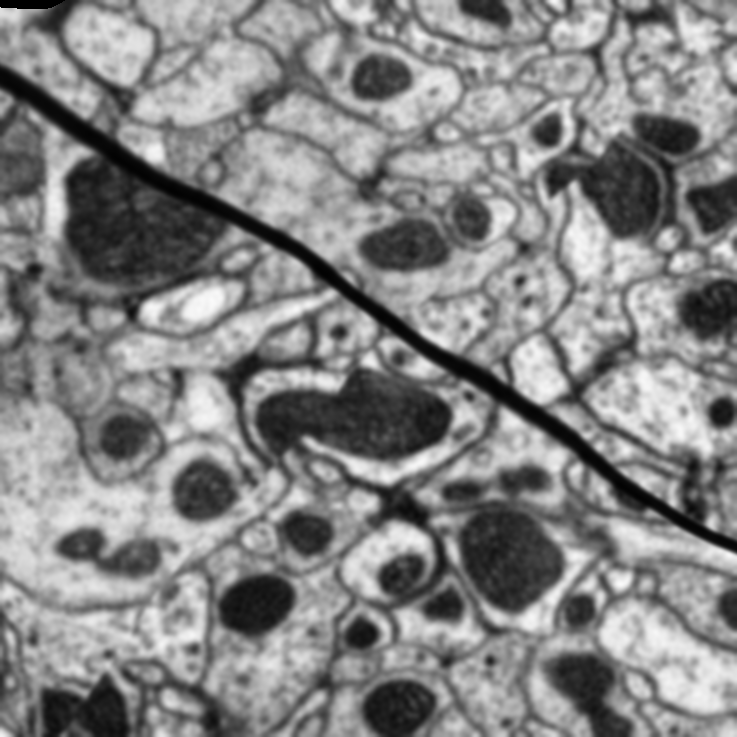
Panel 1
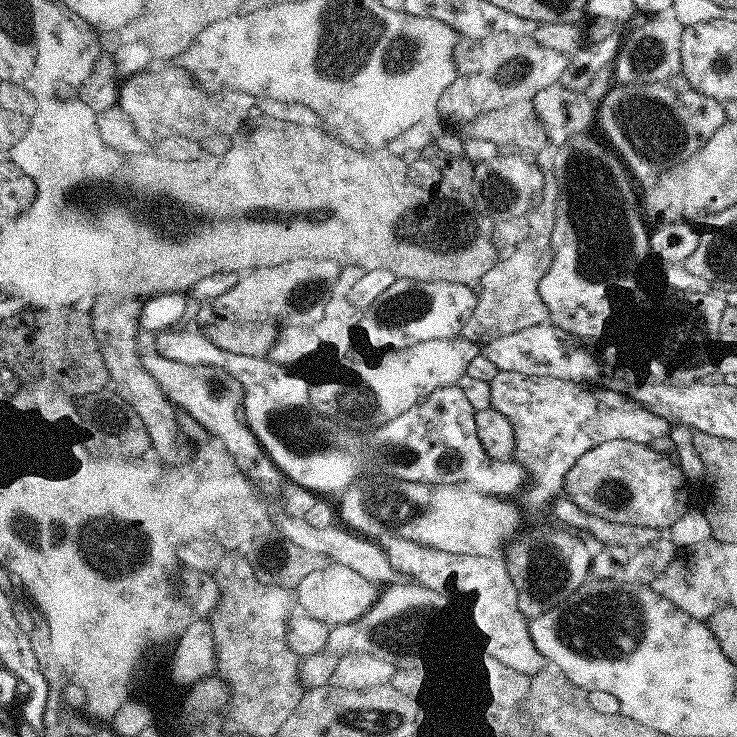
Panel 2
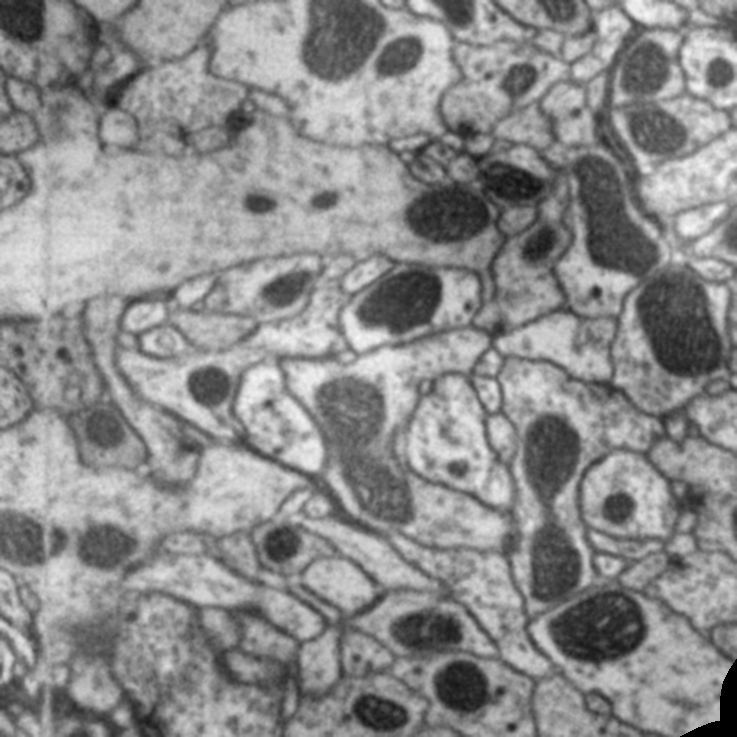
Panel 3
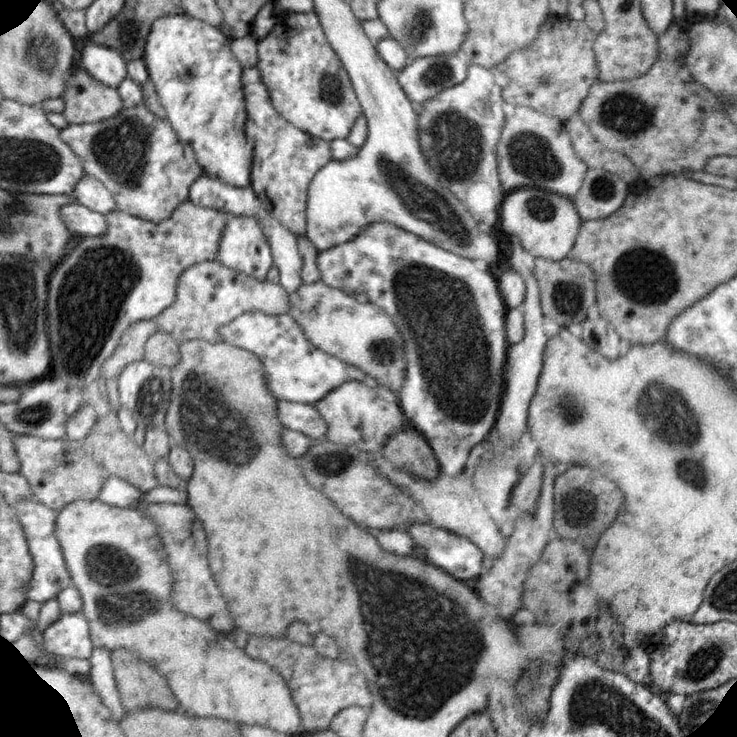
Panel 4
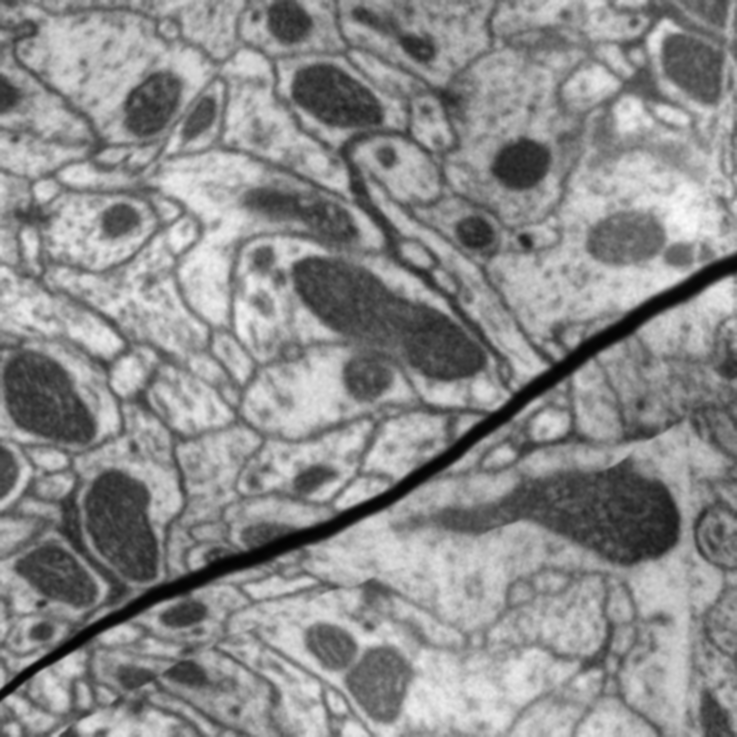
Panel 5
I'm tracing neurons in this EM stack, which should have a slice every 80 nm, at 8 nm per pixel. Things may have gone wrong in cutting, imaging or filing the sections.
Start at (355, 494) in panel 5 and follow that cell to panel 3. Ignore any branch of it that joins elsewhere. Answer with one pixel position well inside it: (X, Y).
(367, 272)

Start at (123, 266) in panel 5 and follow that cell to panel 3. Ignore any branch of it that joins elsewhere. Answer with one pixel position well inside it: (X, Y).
(564, 425)

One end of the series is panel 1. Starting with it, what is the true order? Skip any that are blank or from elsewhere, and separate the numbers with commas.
1, 4, 5, 2, 3

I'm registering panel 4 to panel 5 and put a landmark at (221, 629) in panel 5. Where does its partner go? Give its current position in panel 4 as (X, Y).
(66, 510)

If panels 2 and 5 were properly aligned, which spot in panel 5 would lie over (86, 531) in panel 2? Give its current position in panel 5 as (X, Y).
(655, 254)

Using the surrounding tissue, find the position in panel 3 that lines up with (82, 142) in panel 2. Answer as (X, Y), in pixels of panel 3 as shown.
(84, 143)

